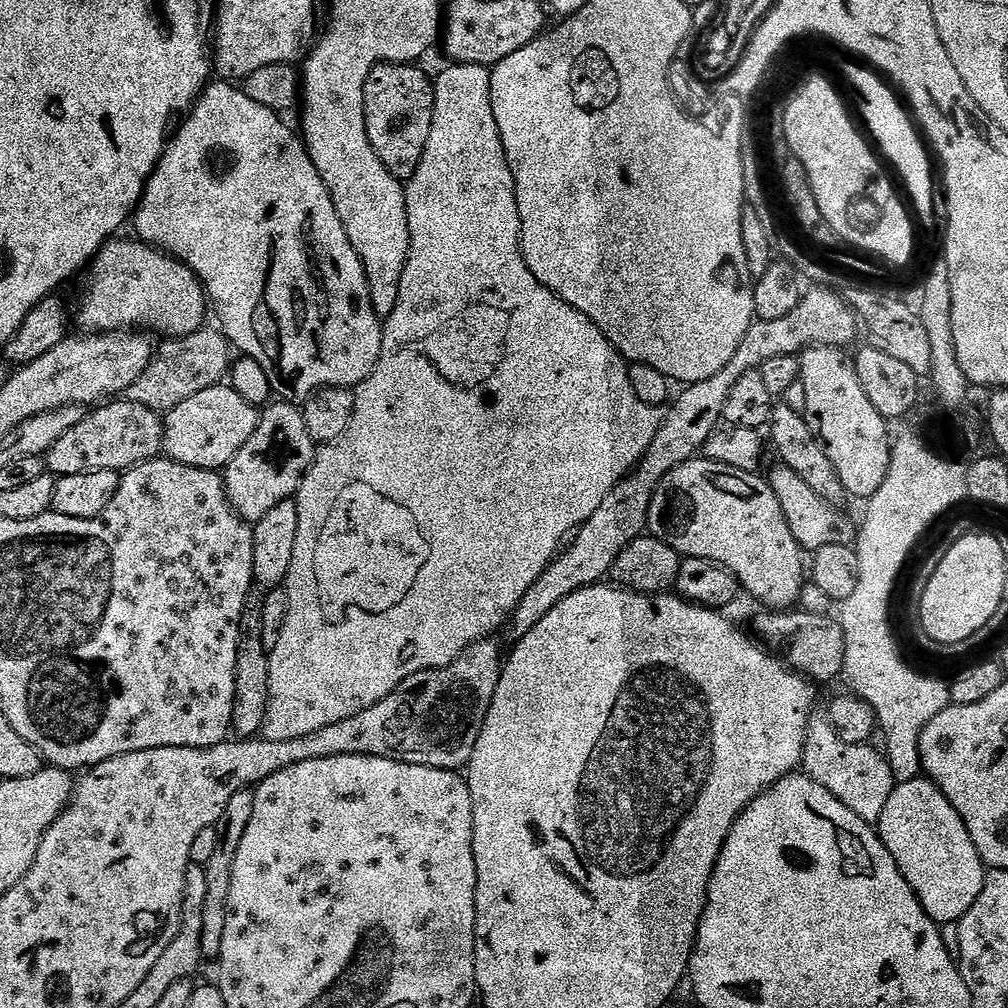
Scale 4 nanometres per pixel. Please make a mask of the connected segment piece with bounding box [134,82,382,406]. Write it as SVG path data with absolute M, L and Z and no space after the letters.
M212 82L204 89L196 103L192 105L190 111L183 117L184 125L180 129L171 133L170 139L164 145L164 153L160 156L160 161L156 163L156 169L152 172L148 185L144 188L144 193L140 199L140 203L134 209L134 224L136 220L135 235L139 237L145 244L155 245L155 247L165 251L170 256L175 256L177 260L181 260L189 268L194 270L194 274L200 279L201 284L206 289L206 295L210 301L211 307L214 309L214 316L220 319L219 327L222 329L223 336L228 340L229 345L237 353L254 358L254 362L258 362L258 366L262 366L262 370L266 370L266 378L270 378L270 386L273 393L281 401L287 402L293 406L303 406L312 399L313 395L320 391L321 388L351 388L355 389L356 385L361 384L369 374L374 370L374 366L380 357L382 350L382 320L381 317L374 314L374 306L370 302L370 290L366 282L366 274L362 262L358 258L358 254L354 250L354 246L350 242L350 238L346 238L346 230L342 226L342 222L338 218L338 210L334 210L334 202L328 193L328 187L322 182L322 178L318 174L318 170L314 166L312 159L308 157L308 150L304 147L304 141L299 135L296 136L283 124L281 113L270 110L266 106L262 106L258 102L254 102L254 98L250 98L239 87L233 86L228 82Z

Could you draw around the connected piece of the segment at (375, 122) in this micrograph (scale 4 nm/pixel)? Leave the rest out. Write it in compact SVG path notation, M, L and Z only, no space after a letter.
M385 62L374 66L364 83L364 117L366 134L374 154L401 182L411 180L418 162L430 142L430 126L434 122L436 85L433 77L409 62Z

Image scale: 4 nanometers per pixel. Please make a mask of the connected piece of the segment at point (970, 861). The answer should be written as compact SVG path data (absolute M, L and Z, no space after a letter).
M917 778L897 784L886 810L882 810L878 831L898 870L937 925L955 925L974 906L978 894L982 894L985 862L970 838L970 830L966 830L966 822L931 780Z

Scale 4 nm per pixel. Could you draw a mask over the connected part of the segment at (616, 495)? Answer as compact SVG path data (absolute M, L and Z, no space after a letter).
M812 288L809 292L807 289L801 295L798 306L794 306L794 310L790 310L790 314L785 314L783 318L753 319L750 330L746 330L742 342L738 342L738 350L734 350L730 362L726 362L726 366L722 366L718 374L687 385L683 389L684 393L677 400L675 397L671 401L670 407L665 411L662 426L658 434L654 434L654 442L650 442L640 463L618 482L618 486L614 486L614 490L610 490L610 494L606 494L606 498L602 498L602 506L598 506L598 510L594 510L586 523L576 530L570 543L559 553L557 559L546 566L534 586L530 586L526 594L522 594L522 602L518 602L518 606L512 611L506 628L509 641L526 638L526 634L530 634L530 630L534 630L534 626L538 626L538 622L542 622L542 618L546 618L546 614L550 614L550 610L554 610L554 606L562 602L562 598L592 584L601 583L611 573L618 554L622 554L622 550L626 550L630 542L645 535L650 502L662 478L666 478L670 470L701 455L706 438L710 438L710 434L721 427L730 390L734 390L734 385L744 375L757 371L762 362L779 358L781 354L799 356L808 348L847 349L848 344L855 342L856 332L858 336L856 313L843 295L838 296L828 288Z

